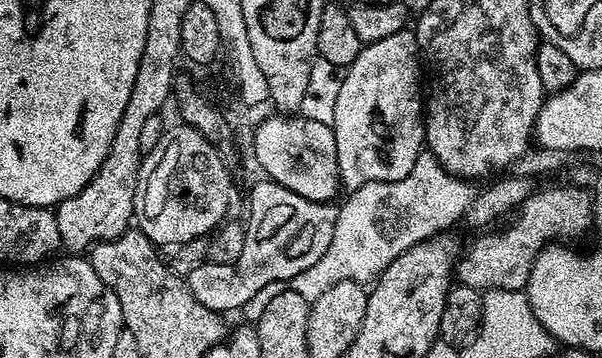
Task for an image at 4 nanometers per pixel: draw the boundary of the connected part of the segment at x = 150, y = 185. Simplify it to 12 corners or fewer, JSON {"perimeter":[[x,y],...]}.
{"perimeter":[[171,125],[144,155],[136,226],[159,248],[207,237],[231,171]]}

